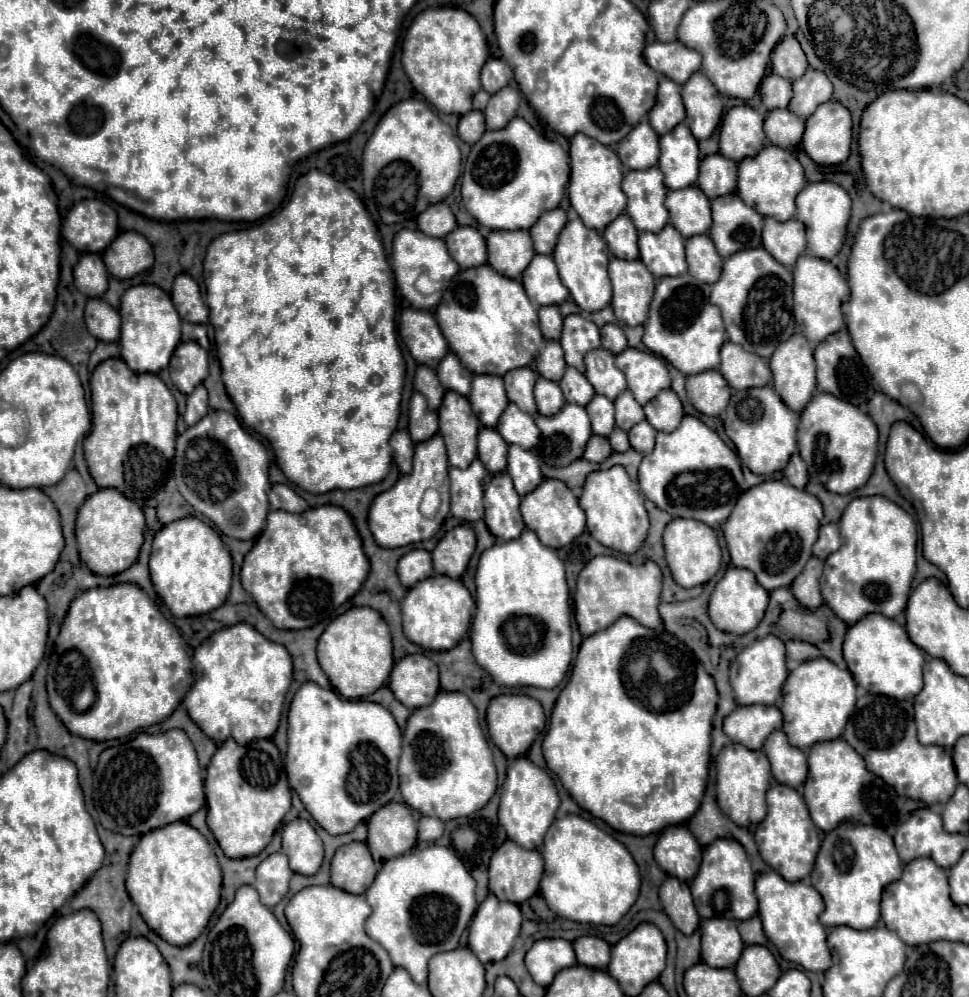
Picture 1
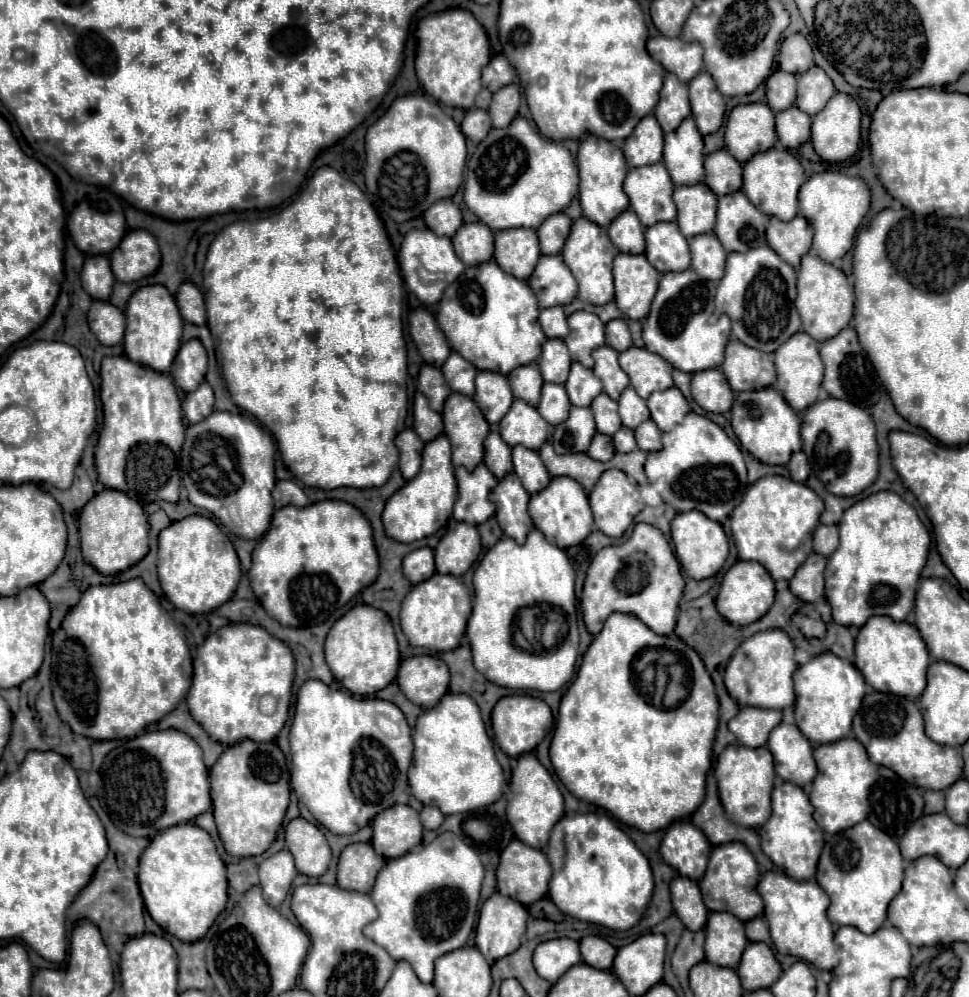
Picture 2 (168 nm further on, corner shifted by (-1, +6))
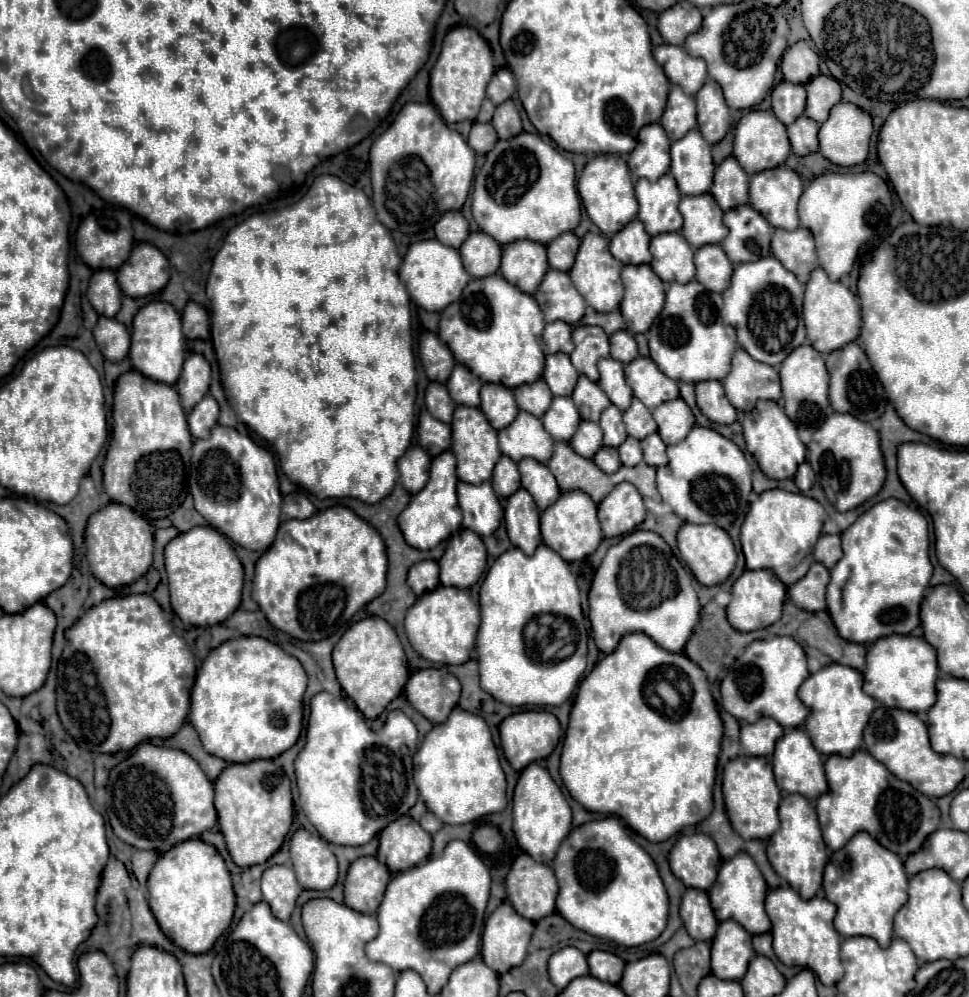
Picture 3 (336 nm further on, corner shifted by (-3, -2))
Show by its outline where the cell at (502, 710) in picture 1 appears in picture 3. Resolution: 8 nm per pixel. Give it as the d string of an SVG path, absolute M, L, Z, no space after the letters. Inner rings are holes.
M519 711L501 721L499 735L501 735L501 747L503 747L505 759L511 763L515 771L521 771L529 763L543 761L551 755L551 751L559 743L561 727L559 727L557 717L547 711Z

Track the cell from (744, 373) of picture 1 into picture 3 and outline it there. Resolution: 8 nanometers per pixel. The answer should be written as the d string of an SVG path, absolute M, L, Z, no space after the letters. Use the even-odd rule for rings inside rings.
M743 349L735 351L733 367L723 379L723 387L739 411L749 411L759 399L779 401L781 397L777 369L751 359Z

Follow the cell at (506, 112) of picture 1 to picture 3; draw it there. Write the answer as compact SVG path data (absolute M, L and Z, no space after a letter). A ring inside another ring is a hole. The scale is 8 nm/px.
M511 99L497 105L491 123L493 123L499 139L511 139L511 137L519 135L519 131L523 131L519 111L517 111L517 107L515 107L515 103Z

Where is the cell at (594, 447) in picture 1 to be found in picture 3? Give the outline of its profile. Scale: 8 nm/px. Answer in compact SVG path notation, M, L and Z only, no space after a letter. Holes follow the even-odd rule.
M601 447L595 457L593 457L595 465L605 471L605 473L615 473L619 467L621 467L621 461L619 461L619 455L617 455L617 449L613 447Z

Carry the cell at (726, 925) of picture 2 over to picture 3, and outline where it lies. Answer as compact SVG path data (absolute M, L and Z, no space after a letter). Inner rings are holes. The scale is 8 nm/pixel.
M721 921L711 943L711 973L719 979L739 981L753 955L751 935L735 921Z

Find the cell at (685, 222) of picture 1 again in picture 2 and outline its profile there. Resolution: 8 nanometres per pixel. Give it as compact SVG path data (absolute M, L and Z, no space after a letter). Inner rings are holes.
M705 183L677 187L673 193L677 205L677 225L685 237L711 233L715 227L717 195L705 187Z

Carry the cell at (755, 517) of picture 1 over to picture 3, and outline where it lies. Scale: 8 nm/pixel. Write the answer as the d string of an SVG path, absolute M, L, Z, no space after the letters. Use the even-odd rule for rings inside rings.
M769 489L763 491L757 501L751 503L745 521L741 525L741 549L745 555L747 569L769 569L777 575L777 569L781 575L781 583L791 587L797 583L805 571L807 563L803 561L815 547L821 529L823 529L825 509L819 501L801 495L801 493L789 493L783 489Z

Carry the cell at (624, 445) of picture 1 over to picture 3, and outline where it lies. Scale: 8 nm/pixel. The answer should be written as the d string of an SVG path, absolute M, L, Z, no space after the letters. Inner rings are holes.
M627 437L621 445L619 445L619 457L621 457L621 463L623 465L639 465L643 461L643 453L641 453L641 445L639 445L639 439L635 437Z

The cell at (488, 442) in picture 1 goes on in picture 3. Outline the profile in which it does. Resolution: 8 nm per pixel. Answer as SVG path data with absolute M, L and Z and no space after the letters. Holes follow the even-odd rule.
M501 455L501 459L497 461L497 465L493 469L491 485L495 487L495 493L499 497L507 497L507 495L515 493L521 487L517 463L513 459L509 459L507 455Z

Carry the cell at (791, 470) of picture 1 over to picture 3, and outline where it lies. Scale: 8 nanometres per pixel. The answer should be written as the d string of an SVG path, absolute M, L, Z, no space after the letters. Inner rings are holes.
M805 461L803 465L799 465L799 471L795 475L795 485L805 493L809 491L809 487L813 485L813 479L815 479L815 473L811 471L811 465Z

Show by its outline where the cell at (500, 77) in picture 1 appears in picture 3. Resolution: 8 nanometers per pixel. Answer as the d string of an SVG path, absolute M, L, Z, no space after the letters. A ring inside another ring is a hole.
M499 67L493 75L493 79L487 85L487 97L499 105L503 101L507 101L515 91L515 79L513 73L507 67Z

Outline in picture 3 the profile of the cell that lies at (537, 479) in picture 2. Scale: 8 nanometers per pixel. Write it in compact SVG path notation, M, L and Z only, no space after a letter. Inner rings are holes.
M529 457L521 459L517 465L521 473L521 485L531 493L539 511L547 509L551 503L555 503L555 499L559 499L559 485L555 483L555 477L547 469L547 465Z

